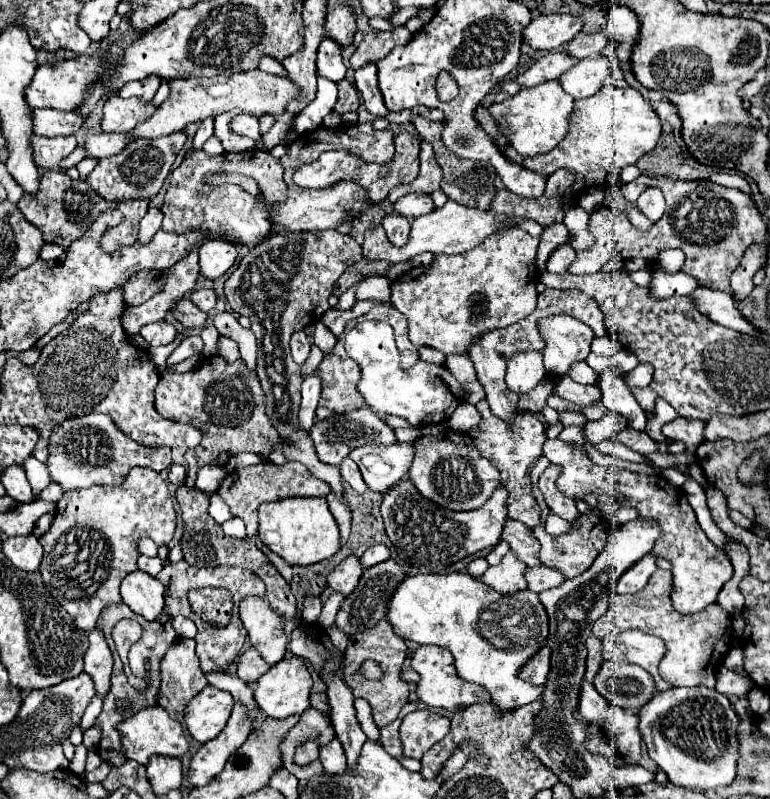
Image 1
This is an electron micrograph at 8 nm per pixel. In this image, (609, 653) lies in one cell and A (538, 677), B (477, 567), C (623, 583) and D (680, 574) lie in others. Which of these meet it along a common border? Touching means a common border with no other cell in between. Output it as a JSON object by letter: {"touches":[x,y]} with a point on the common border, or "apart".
{"A":"apart","B":"apart","C":"apart","D":"apart"}

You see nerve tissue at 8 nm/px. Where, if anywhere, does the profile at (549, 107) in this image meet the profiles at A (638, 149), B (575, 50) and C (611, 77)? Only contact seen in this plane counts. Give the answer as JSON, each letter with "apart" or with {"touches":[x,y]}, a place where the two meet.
{"A":{"touches":[561,139]},"B":"apart","C":{"touches":[564,90]}}

